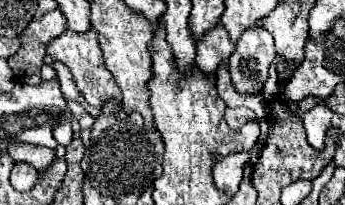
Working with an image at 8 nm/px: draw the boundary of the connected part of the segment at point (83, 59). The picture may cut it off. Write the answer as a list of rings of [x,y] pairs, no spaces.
[[[93,26],[87,32],[67,30],[67,32],[59,34],[57,38],[53,38],[47,44],[47,54],[55,60],[61,60],[69,68],[78,90],[87,100],[89,106],[101,108],[111,98],[115,98],[117,102],[121,100],[121,90],[115,86],[113,76],[109,74],[109,70],[103,64],[103,54],[101,54],[101,48],[97,42],[97,30]]]

